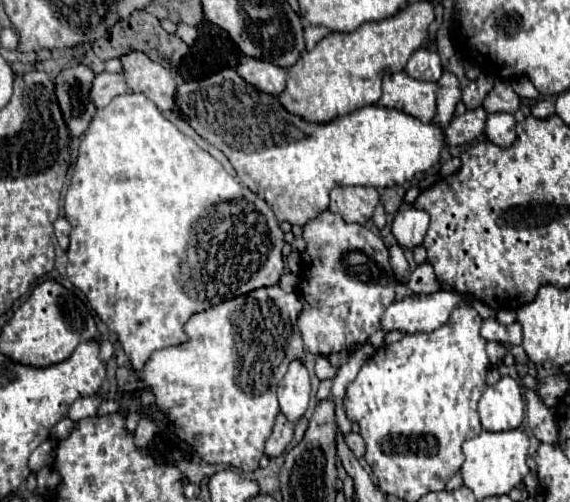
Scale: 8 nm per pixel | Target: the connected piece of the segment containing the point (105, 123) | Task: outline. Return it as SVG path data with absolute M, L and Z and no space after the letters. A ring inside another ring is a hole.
M140 93L118 95L114 101L110 101L110 105L96 111L94 119L90 121L88 131L82 137L80 155L78 155L76 169L72 173L70 187L66 191L64 201L66 201L64 217L72 225L70 247L68 247L68 281L88 297L88 303L98 313L98 317L106 323L106 327L110 331L116 333L118 343L124 349L124 353L128 355L130 367L134 371L142 371L144 363L150 359L150 355L154 351L186 343L188 335L184 333L184 325L192 315L202 313L202 311L218 305L220 301L230 301L234 297L248 295L254 289L278 285L278 279L284 271L284 261L282 261L284 233L282 233L272 209L268 207L268 203L264 199L260 199L258 195L254 195L244 185L240 185L236 181L236 177L230 175L218 159L214 159L208 151L198 147L194 139L182 135L170 121L166 121L160 115L156 105Z

